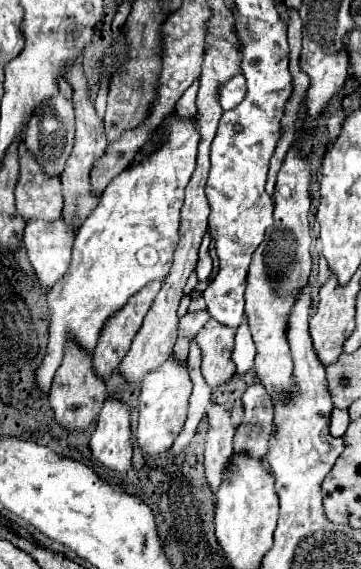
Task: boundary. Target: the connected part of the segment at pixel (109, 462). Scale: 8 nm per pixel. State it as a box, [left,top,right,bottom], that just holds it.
[90,397,132,471]

